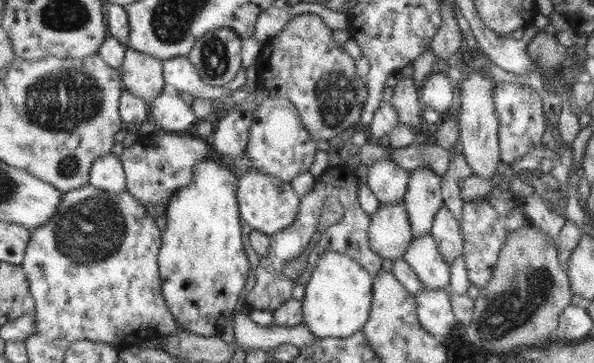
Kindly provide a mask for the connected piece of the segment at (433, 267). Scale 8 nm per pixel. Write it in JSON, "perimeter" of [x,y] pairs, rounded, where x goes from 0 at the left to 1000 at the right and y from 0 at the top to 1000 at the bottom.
{"perimeter":[[[724,639],[714,650],[697,656],[690,669],[690,678],[682,689],[677,716],[695,738],[695,747],[702,755],[707,777],[710,777],[712,788],[717,793],[726,793],[727,799],[754,793],[756,727],[753,725],[751,711],[747,711],[747,702],[739,697],[732,656]]]}

